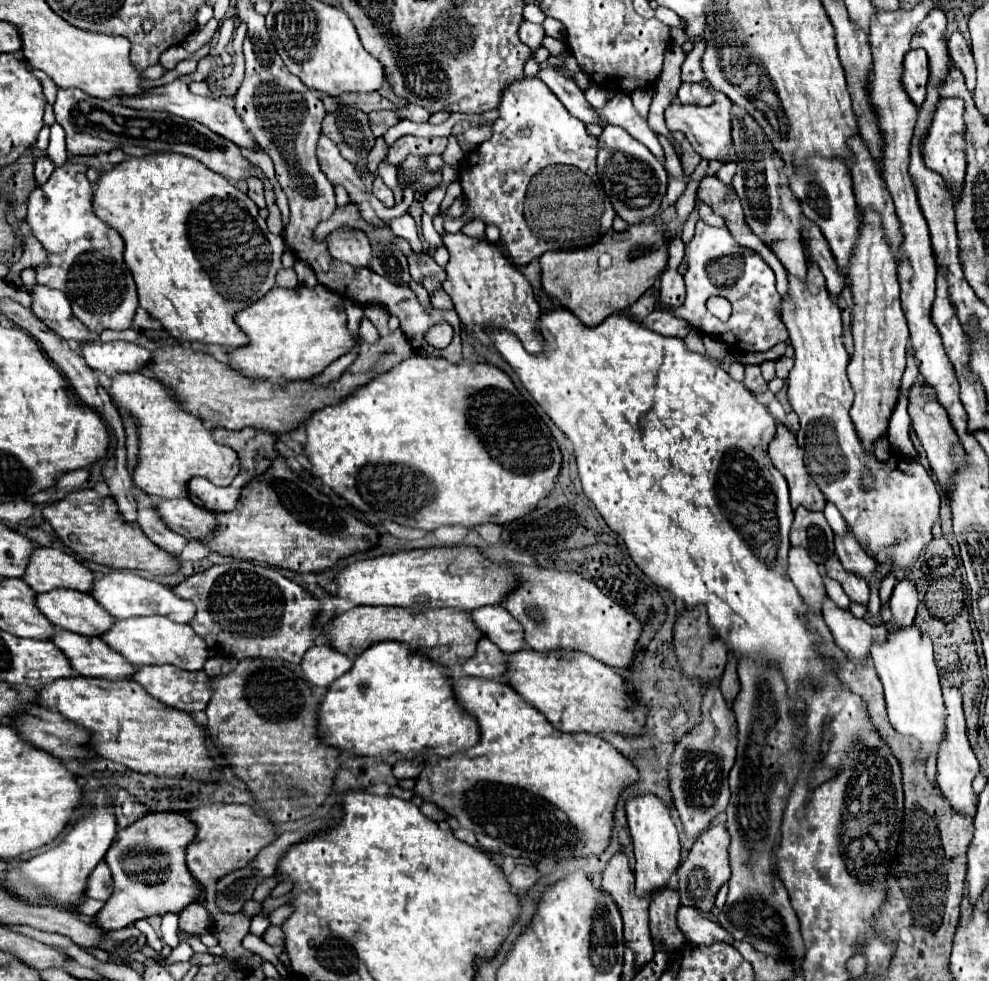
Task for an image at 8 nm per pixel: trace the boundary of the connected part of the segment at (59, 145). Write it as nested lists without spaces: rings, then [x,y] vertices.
[[[54,123],[50,129],[50,145],[48,145],[48,155],[52,159],[52,163],[56,163],[56,167],[62,167],[68,159],[66,147],[64,147],[64,129]]]

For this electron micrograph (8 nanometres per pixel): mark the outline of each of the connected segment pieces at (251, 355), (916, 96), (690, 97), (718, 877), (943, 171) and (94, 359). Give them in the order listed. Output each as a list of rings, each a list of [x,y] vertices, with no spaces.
[[[320,283],[312,289],[306,285],[294,289],[274,287],[264,299],[236,315],[236,323],[248,335],[250,343],[228,351],[232,367],[248,379],[276,381],[282,377],[296,381],[320,375],[332,361],[354,347],[354,335],[346,327],[346,313],[338,309],[340,303],[342,297]]]
[[[912,49],[904,59],[904,75],[902,83],[912,103],[922,103],[926,99],[926,83],[928,83],[928,57],[922,49]]]
[[[682,83],[678,89],[678,99],[686,105],[710,105],[714,95],[700,83]]]
[[[716,825],[710,831],[702,833],[692,849],[688,859],[678,867],[678,893],[680,893],[680,905],[694,907],[696,911],[708,913],[714,907],[714,899],[718,889],[730,879],[730,863],[728,863],[728,845],[730,835],[724,825]]]
[[[960,97],[940,99],[938,111],[934,111],[934,119],[930,121],[930,131],[926,131],[926,139],[922,139],[922,157],[926,167],[940,173],[952,191],[952,187],[962,187],[962,179],[966,175],[966,155],[962,151],[964,145],[964,101]]]
[[[126,341],[80,343],[80,349],[86,363],[92,369],[102,371],[106,375],[136,373],[148,367],[150,361],[154,359],[154,355],[148,349],[134,343],[126,343]]]

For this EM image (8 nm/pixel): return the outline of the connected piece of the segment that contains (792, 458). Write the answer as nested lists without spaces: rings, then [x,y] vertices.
[[[780,421],[776,423],[776,437],[768,445],[768,455],[774,467],[788,481],[792,507],[796,509],[798,505],[804,505],[810,511],[823,511],[826,499],[818,487],[814,487],[814,479],[810,479],[804,467],[802,449],[796,443],[796,433],[786,429]]]

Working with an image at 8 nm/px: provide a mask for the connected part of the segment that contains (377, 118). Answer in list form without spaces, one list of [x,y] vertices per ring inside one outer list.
[[[382,109],[382,111],[372,111],[368,115],[370,119],[370,129],[374,133],[374,137],[382,137],[392,125],[396,125],[400,119],[398,119],[398,113],[392,111],[392,109]]]

